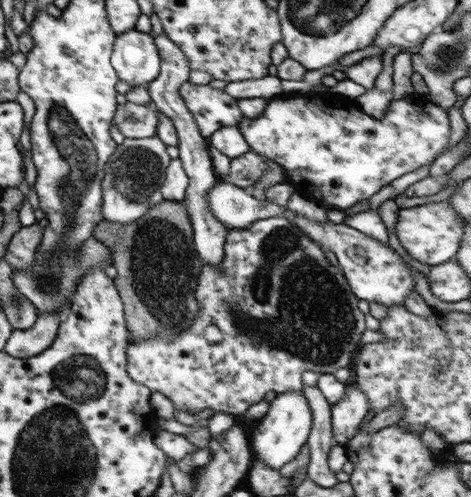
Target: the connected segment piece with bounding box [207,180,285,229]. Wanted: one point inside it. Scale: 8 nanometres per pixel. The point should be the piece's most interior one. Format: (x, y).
(234, 206)

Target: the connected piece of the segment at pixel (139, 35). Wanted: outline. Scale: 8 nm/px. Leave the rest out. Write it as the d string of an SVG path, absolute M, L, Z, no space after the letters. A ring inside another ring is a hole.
M136 28L118 33L111 54L111 65L119 80L130 86L142 86L161 74L160 50L152 36Z

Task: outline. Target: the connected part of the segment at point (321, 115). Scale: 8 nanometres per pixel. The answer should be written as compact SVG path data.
M418 94L409 95L406 98L393 99L388 107L387 113L382 118L374 118L368 116L364 111L360 109L350 108L349 110L343 110L338 104L336 97L332 96L303 96L303 95L290 95L284 98L272 98L266 105L264 112L258 118L245 118L240 122L239 128L244 140L249 145L252 151L258 153L260 156L267 156L274 162L277 162L285 173L287 182L294 187L296 193L305 196L307 199L319 202L319 204L326 209L340 209L346 210L354 204L358 204L361 200L369 199L374 196L383 186L390 184L396 178L400 178L403 174L408 172L414 172L422 165L432 164L435 158L438 158L438 154L441 154L441 150L450 142L450 134L452 134L451 126L449 123L449 114L446 110L429 101L426 96L419 96Z

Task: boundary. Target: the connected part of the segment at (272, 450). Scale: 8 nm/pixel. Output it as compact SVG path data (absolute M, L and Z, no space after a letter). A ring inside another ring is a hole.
M302 390L278 393L270 403L268 413L258 422L251 434L253 458L261 460L274 470L282 469L282 466L286 466L307 444L313 421L314 415L310 411L310 403L306 401L306 395Z

